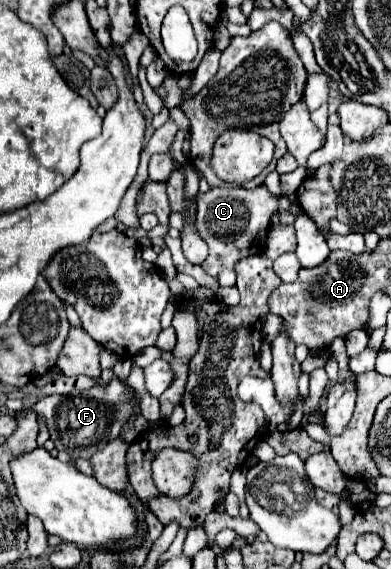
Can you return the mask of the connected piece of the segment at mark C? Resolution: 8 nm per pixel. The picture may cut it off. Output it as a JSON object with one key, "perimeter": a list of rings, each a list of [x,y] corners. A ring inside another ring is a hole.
{"perimeter":[[[235,184],[211,188],[205,194],[197,194],[195,230],[207,242],[209,254],[203,262],[203,270],[216,276],[223,268],[233,268],[241,258],[257,254],[265,246],[265,238],[271,226],[271,218],[277,212],[277,196],[265,186],[245,190]]]}

